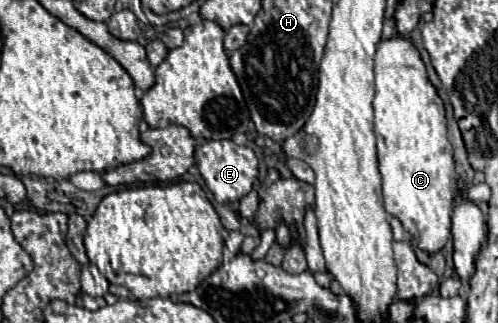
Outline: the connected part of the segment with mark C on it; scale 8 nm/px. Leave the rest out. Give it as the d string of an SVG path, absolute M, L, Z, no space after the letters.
M402 37L378 43L374 73L374 131L378 141L384 209L400 219L402 227L422 251L434 255L442 251L450 239L450 213L454 203L454 155L446 137L444 105L428 81L418 51Z

